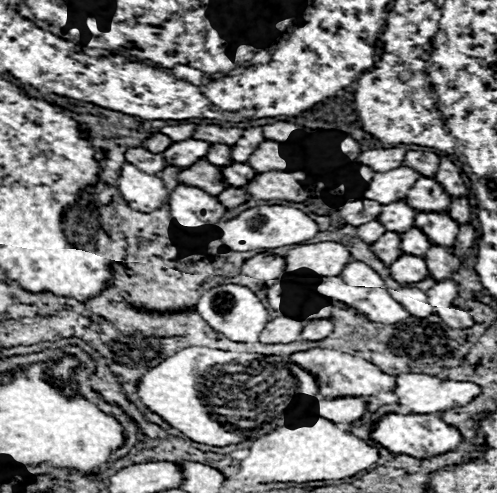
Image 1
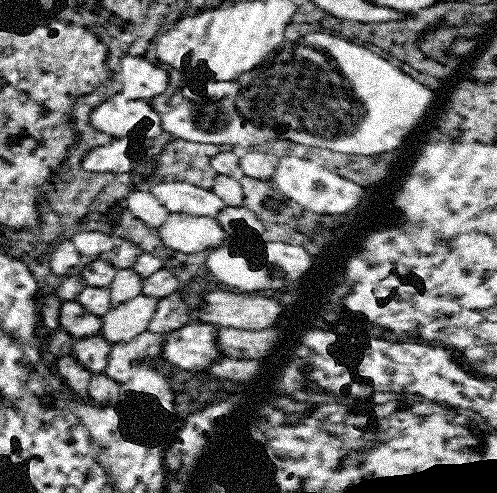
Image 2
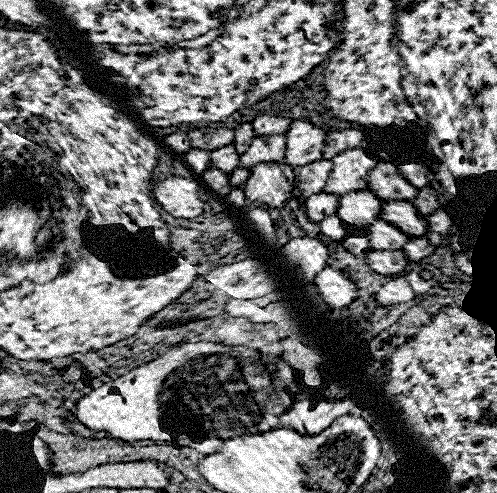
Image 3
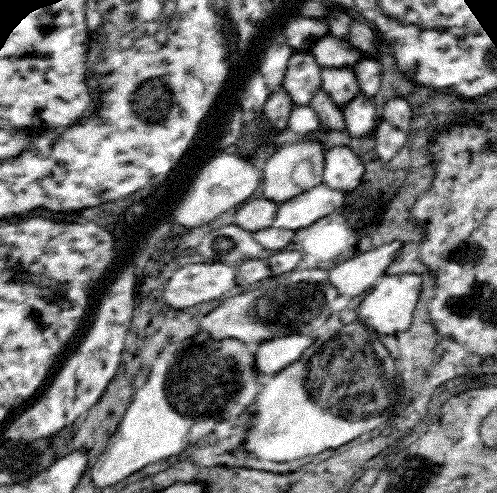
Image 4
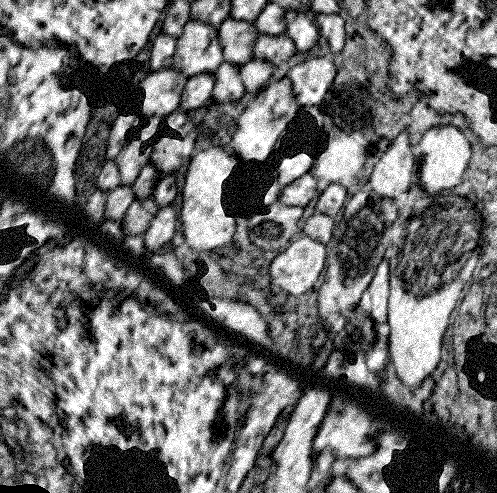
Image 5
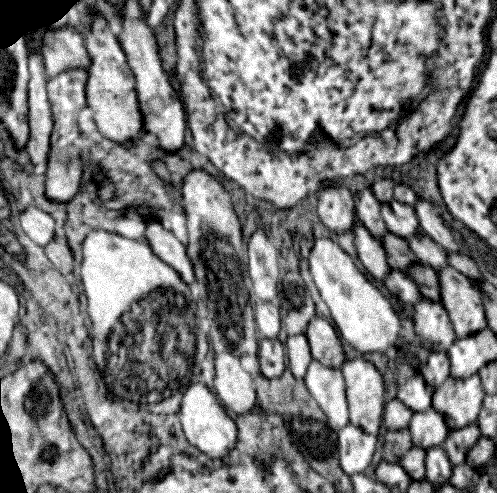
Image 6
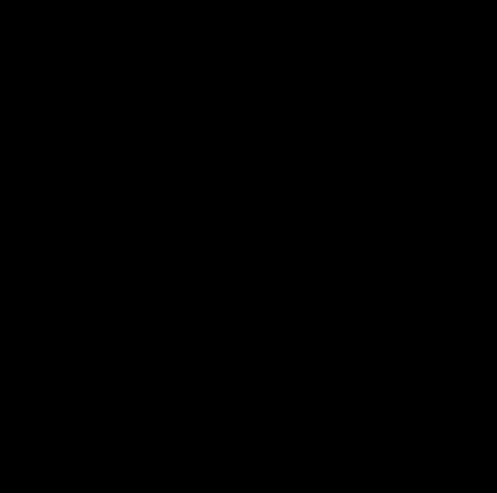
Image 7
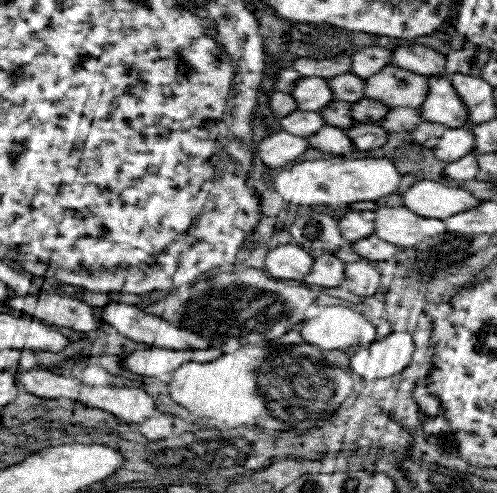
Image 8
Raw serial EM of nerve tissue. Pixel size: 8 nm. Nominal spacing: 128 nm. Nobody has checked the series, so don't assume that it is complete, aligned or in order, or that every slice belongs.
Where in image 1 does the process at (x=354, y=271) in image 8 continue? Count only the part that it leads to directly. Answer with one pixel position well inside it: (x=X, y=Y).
(x=315, y=330)

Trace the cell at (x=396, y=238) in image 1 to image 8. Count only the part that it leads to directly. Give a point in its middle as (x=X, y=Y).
(x=489, y=165)

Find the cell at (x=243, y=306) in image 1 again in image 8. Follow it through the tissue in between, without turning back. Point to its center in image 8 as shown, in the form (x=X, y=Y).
(x=287, y=262)

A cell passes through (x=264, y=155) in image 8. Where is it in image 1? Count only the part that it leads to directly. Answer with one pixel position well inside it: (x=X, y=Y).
(x=144, y=193)

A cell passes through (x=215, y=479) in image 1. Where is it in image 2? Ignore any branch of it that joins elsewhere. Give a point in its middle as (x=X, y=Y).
(x=349, y=6)

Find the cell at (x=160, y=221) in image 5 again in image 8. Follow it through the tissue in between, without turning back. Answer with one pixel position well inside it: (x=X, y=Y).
(x=331, y=140)

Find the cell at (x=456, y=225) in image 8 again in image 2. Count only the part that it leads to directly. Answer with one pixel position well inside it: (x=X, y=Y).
(x=141, y=204)

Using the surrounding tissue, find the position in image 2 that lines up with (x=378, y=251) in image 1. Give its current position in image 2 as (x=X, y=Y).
(x=143, y=243)

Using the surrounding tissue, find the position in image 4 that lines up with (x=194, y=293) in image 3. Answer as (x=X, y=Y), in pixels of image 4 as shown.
(x=127, y=296)

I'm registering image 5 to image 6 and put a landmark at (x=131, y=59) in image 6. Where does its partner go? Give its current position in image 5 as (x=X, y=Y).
(x=306, y=457)

